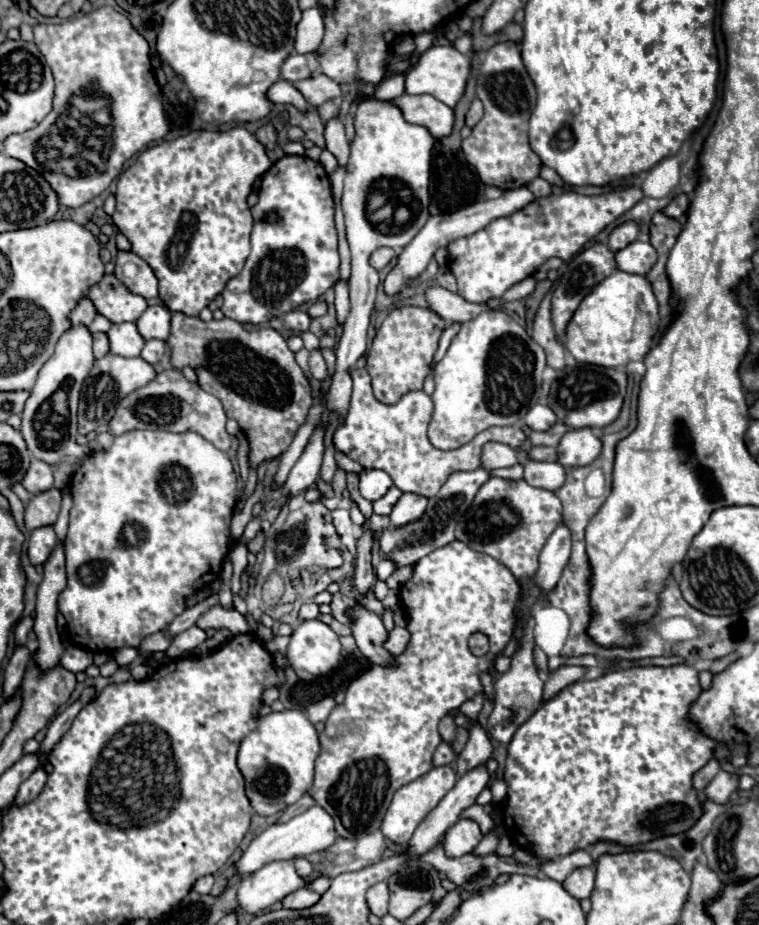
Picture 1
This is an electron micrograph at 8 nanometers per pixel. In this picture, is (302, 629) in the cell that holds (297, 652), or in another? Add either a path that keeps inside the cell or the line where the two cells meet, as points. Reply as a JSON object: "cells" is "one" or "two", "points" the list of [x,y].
{"cells":"one","points":[[300,641]]}

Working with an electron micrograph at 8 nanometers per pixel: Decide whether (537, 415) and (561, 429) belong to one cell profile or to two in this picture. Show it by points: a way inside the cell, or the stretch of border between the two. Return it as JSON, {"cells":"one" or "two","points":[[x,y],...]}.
{"cells":"two","points":[[528,432],[549,430],[554,424],[556,424],[557,421]]}

